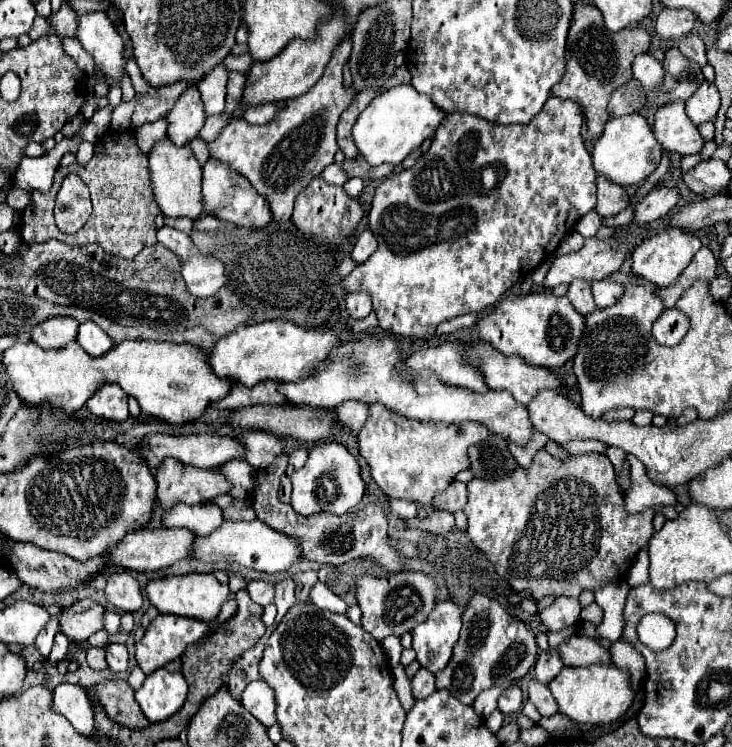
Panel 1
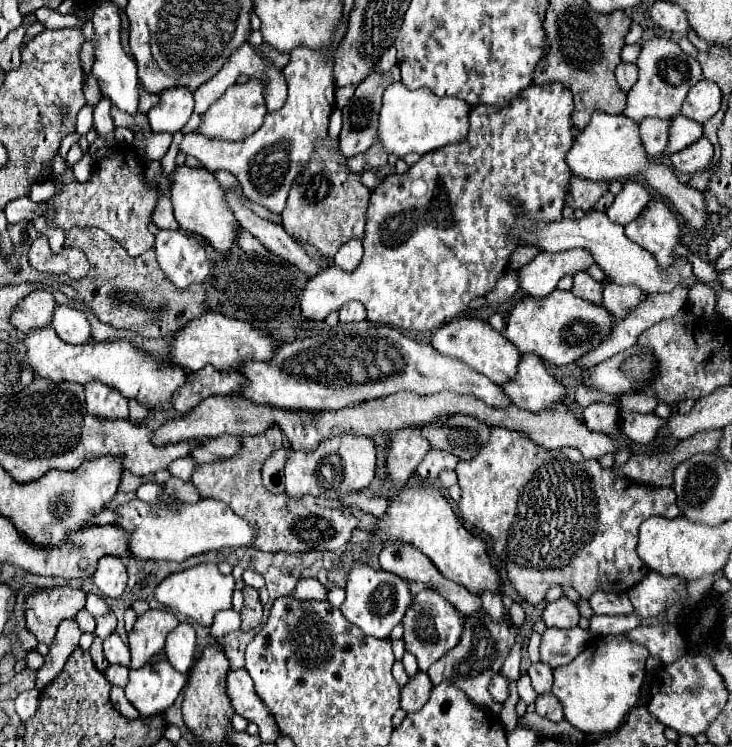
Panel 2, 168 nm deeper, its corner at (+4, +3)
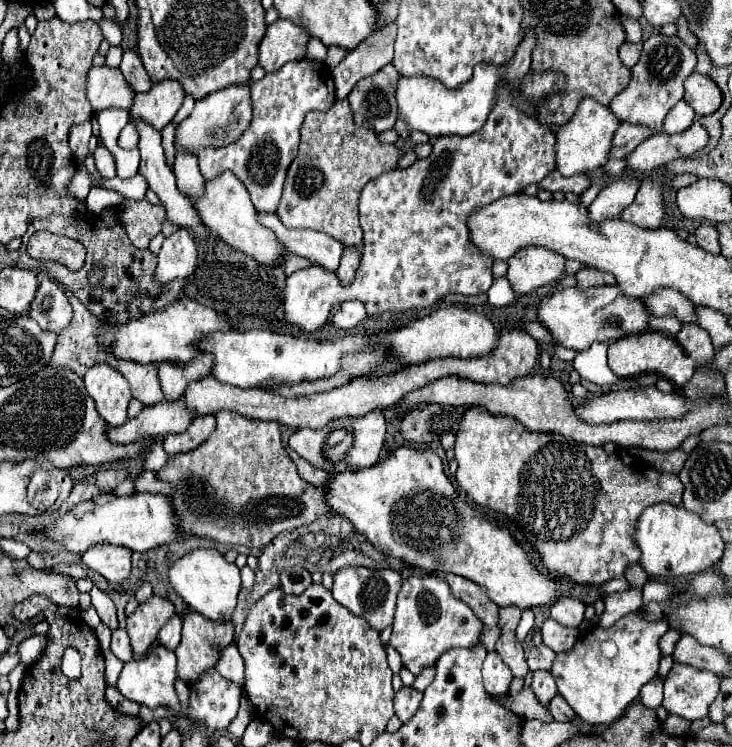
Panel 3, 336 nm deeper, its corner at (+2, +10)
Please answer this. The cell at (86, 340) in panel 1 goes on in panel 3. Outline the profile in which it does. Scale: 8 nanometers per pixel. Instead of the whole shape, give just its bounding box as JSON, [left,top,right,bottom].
[28,278,72,332]

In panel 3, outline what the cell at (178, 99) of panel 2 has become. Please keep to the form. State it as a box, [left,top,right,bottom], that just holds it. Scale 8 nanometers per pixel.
[128,80,182,130]

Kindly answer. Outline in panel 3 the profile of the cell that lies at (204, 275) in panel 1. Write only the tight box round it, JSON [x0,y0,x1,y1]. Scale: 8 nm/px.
[154,228,198,284]

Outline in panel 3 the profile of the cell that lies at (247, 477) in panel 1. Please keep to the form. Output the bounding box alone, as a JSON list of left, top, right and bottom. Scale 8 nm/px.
[144,442,168,470]

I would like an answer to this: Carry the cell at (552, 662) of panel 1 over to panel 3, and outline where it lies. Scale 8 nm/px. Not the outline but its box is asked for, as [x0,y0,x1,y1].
[532,670,556,706]

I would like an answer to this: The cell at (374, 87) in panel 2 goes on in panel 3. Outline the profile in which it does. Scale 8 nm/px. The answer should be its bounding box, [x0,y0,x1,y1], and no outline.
[348,64,400,132]

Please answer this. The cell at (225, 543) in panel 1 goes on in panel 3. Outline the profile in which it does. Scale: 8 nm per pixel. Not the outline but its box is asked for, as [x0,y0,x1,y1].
[40,494,182,556]

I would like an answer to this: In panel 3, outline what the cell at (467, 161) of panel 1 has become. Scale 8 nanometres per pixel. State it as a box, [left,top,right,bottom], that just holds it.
[284,72,564,332]

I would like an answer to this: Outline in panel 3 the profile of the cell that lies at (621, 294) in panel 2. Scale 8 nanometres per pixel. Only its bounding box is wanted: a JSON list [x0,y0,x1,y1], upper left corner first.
[644,288,696,324]

